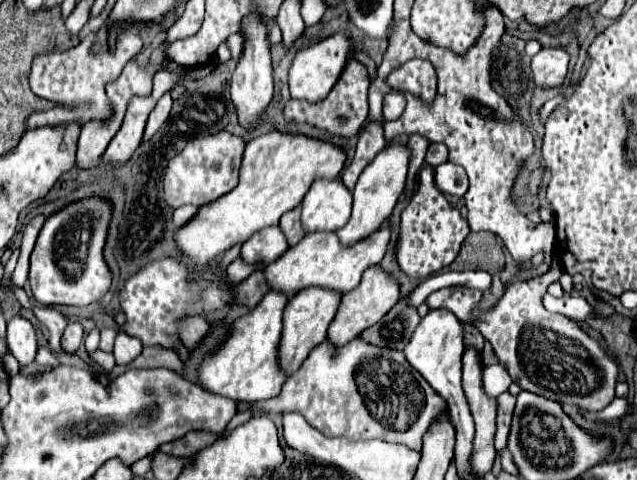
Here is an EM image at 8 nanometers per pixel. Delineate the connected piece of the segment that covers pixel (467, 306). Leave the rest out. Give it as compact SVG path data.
M553 258L545 275L529 281L515 281L513 285L509 285L503 297L491 309L481 309L477 313L483 293L461 285L445 287L431 293L427 297L427 305L429 309L445 307L455 313L459 321L477 327L485 341L493 345L495 355L509 371L513 383L517 383L521 389L541 395L545 399L553 399L557 403L569 403L581 409L599 411L607 407L615 397L619 367L603 351L603 347L579 327L577 321L545 311L541 297L547 293L547 287L553 281L559 281L563 273L558 258Z

